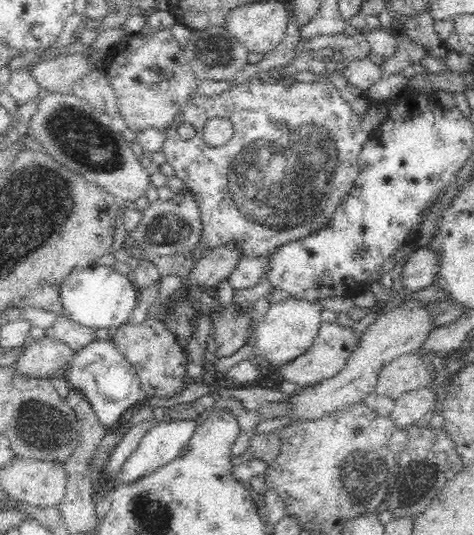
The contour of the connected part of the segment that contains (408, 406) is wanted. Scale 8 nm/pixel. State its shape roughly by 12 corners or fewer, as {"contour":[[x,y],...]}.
{"contour":[[430,387],[395,399],[390,418],[397,427],[420,424],[437,408]]}

